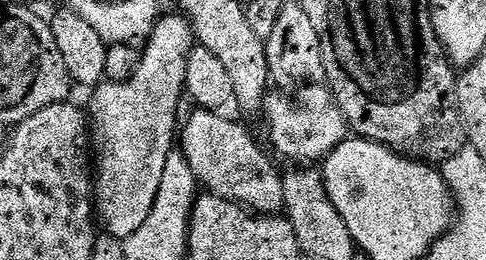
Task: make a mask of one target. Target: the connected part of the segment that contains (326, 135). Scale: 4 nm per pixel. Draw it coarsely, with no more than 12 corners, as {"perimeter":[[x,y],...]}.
{"perimeter":[[267,97],[273,153],[298,168],[325,163],[348,137],[333,101]]}

